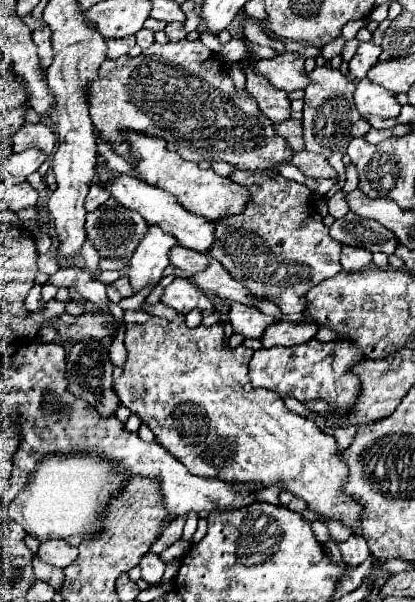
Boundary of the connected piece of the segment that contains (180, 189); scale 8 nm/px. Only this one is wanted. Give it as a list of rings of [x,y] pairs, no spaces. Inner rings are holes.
[[[131,135],[131,151],[135,151],[135,155],[141,157],[141,161],[135,163],[133,167],[145,179],[145,183],[175,195],[177,201],[195,215],[201,215],[205,219],[239,215],[251,201],[249,191],[245,187],[233,183],[229,177],[215,175],[211,169],[199,169],[199,165],[193,161],[179,159],[179,155],[167,151],[163,139],[147,139],[145,135]]]

